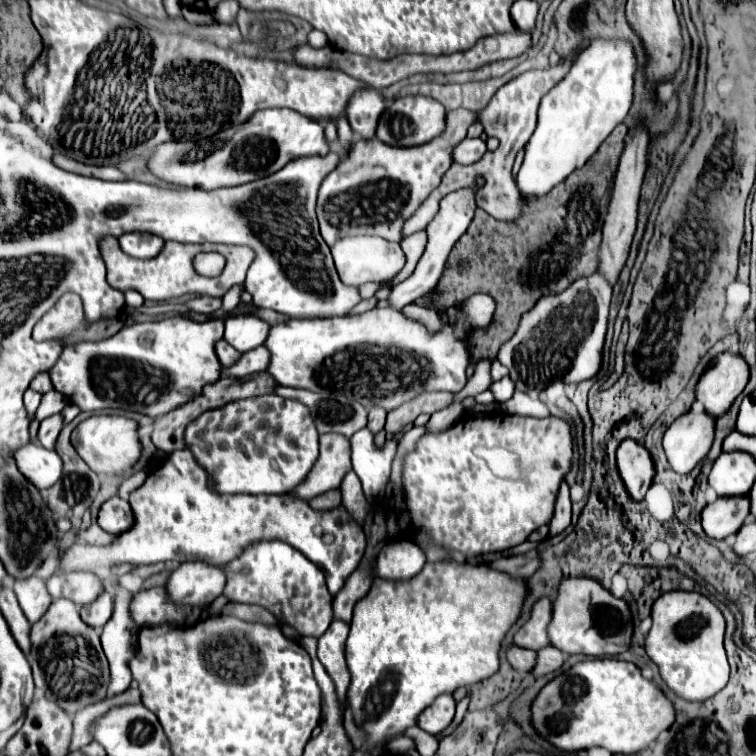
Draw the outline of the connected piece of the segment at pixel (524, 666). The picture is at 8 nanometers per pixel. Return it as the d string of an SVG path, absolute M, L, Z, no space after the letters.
M512 644L512 646L506 648L506 660L510 662L510 666L512 666L516 672L526 674L526 672L532 668L534 660L536 660L536 652Z

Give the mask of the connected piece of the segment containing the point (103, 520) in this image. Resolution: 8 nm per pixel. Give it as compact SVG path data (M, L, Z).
M120 496L110 498L100 508L98 524L100 524L100 528L104 528L106 532L112 532L112 534L122 534L122 532L130 530L134 526L134 514L132 514L130 504L126 500L122 500Z

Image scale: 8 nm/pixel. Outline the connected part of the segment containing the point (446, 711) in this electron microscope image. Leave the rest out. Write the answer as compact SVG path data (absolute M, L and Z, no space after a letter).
M442 694L418 716L418 726L430 734L440 734L454 720L454 710L456 710L454 696Z

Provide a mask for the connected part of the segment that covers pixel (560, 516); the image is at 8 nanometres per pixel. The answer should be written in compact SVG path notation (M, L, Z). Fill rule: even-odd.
M562 482L554 506L554 516L550 520L550 536L560 534L562 530L568 528L568 524L570 524L570 494L568 494L568 484Z

